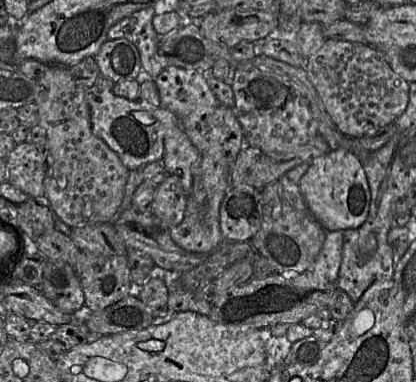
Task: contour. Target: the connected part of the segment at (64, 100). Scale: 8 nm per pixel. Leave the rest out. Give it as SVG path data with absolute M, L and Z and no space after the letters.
M49 65L43 76L36 80L36 97L39 124L46 130L48 167L45 176L45 195L59 218L72 228L114 220L124 195L130 170L107 144L96 137L91 129L88 90L72 77L69 67Z

